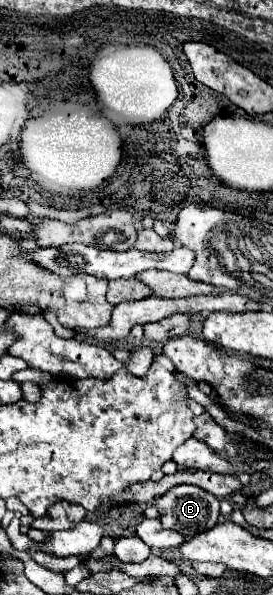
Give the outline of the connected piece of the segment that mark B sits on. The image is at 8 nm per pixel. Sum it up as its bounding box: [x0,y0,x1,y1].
[157,485,219,539]

